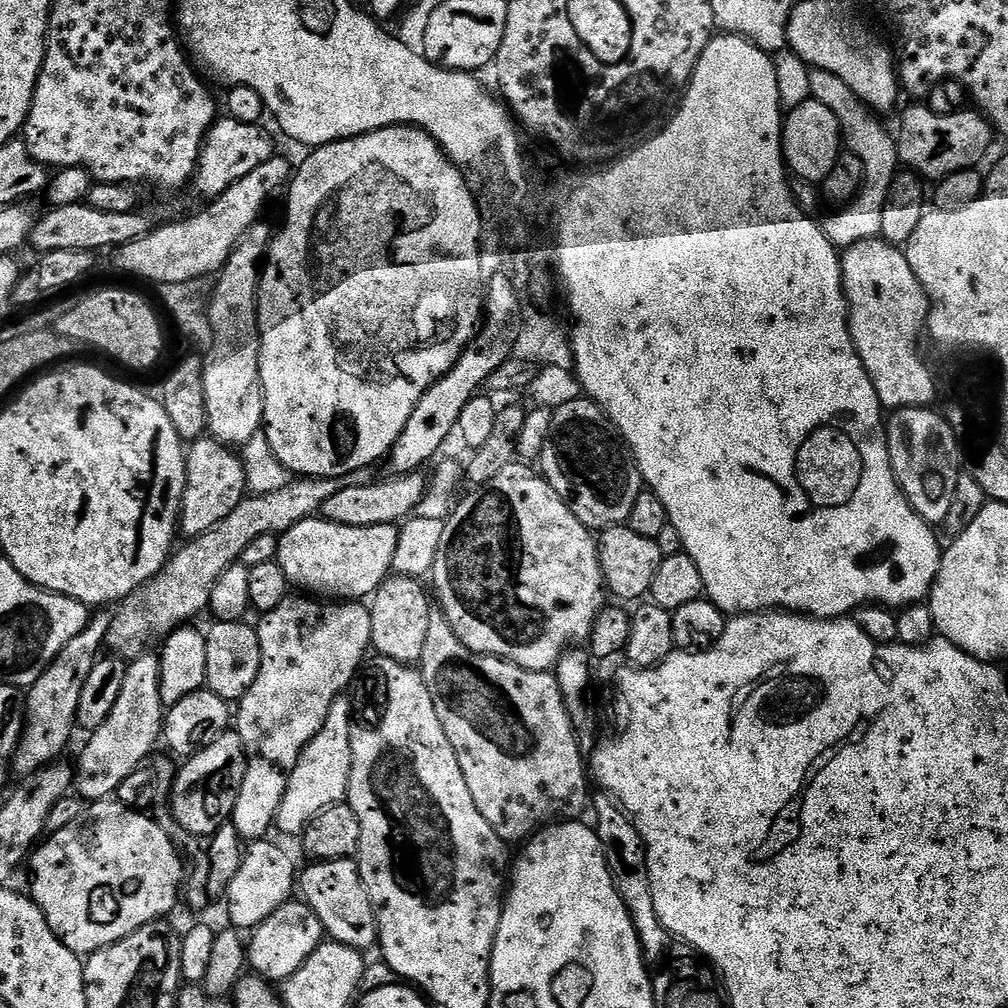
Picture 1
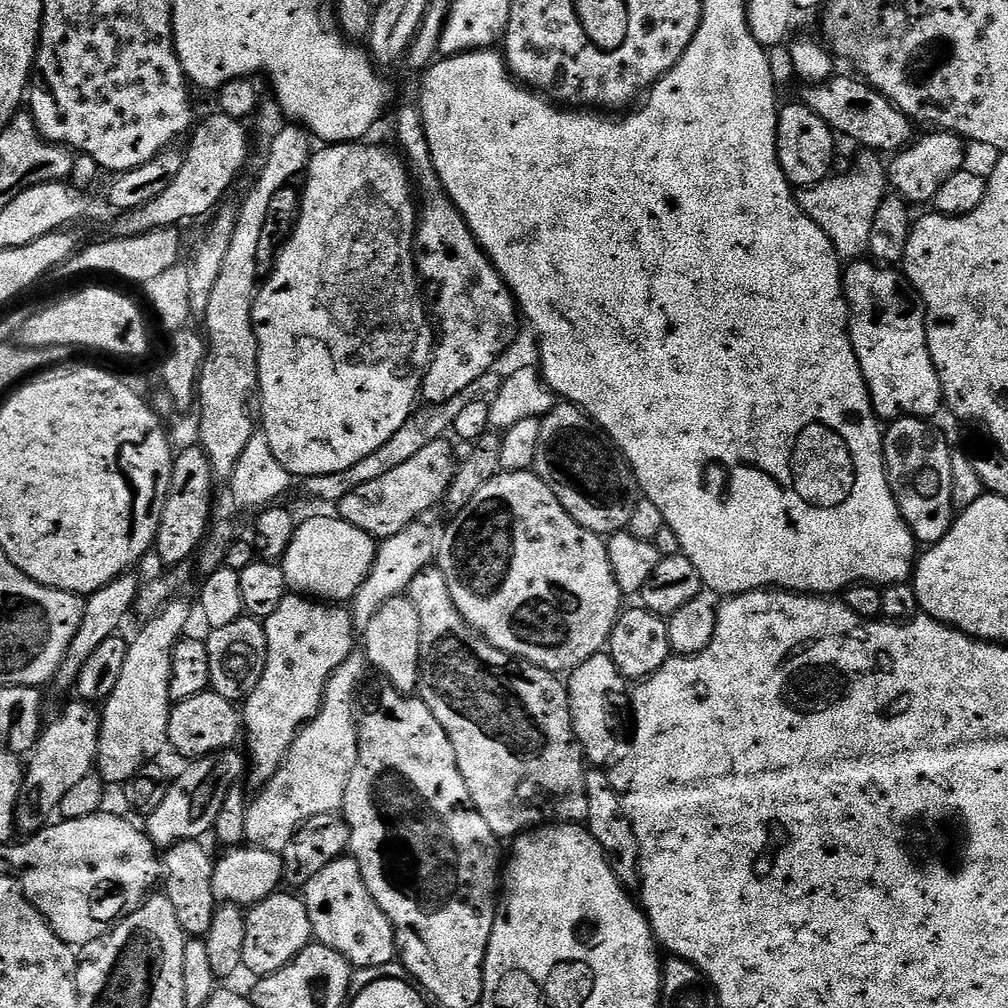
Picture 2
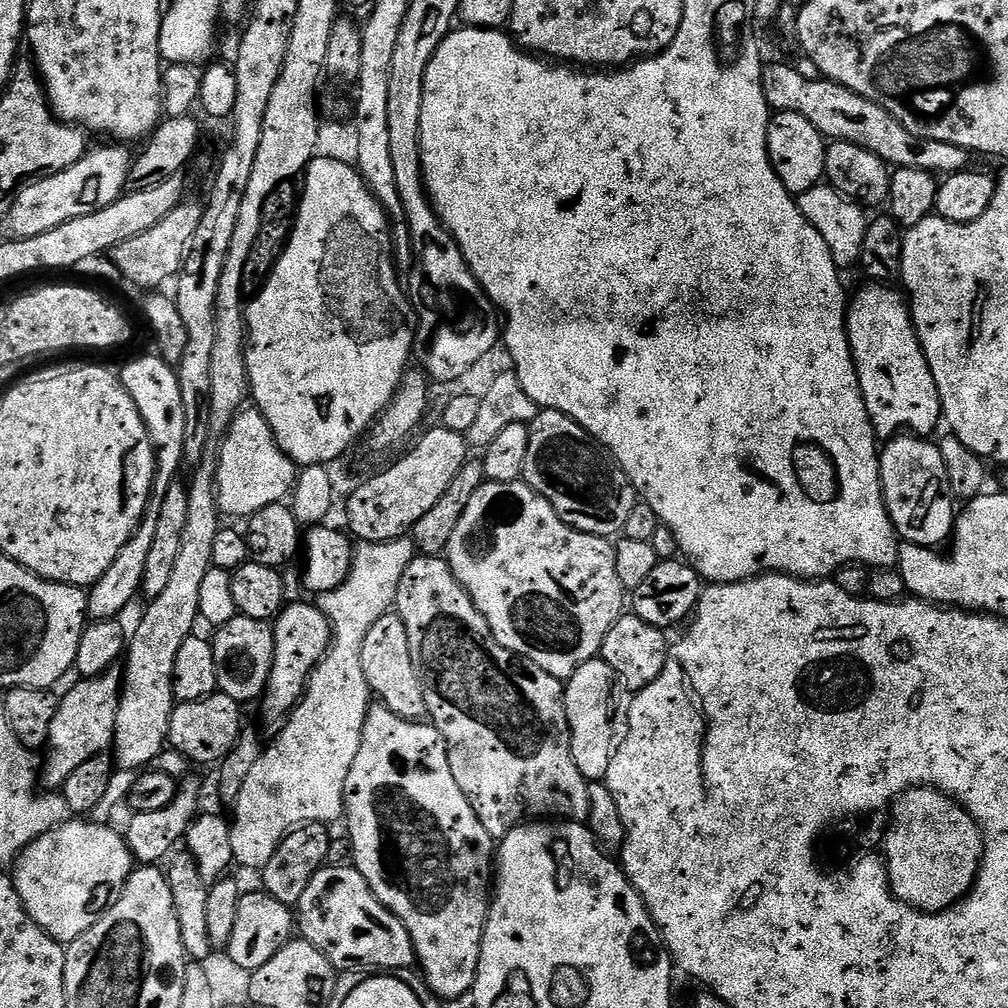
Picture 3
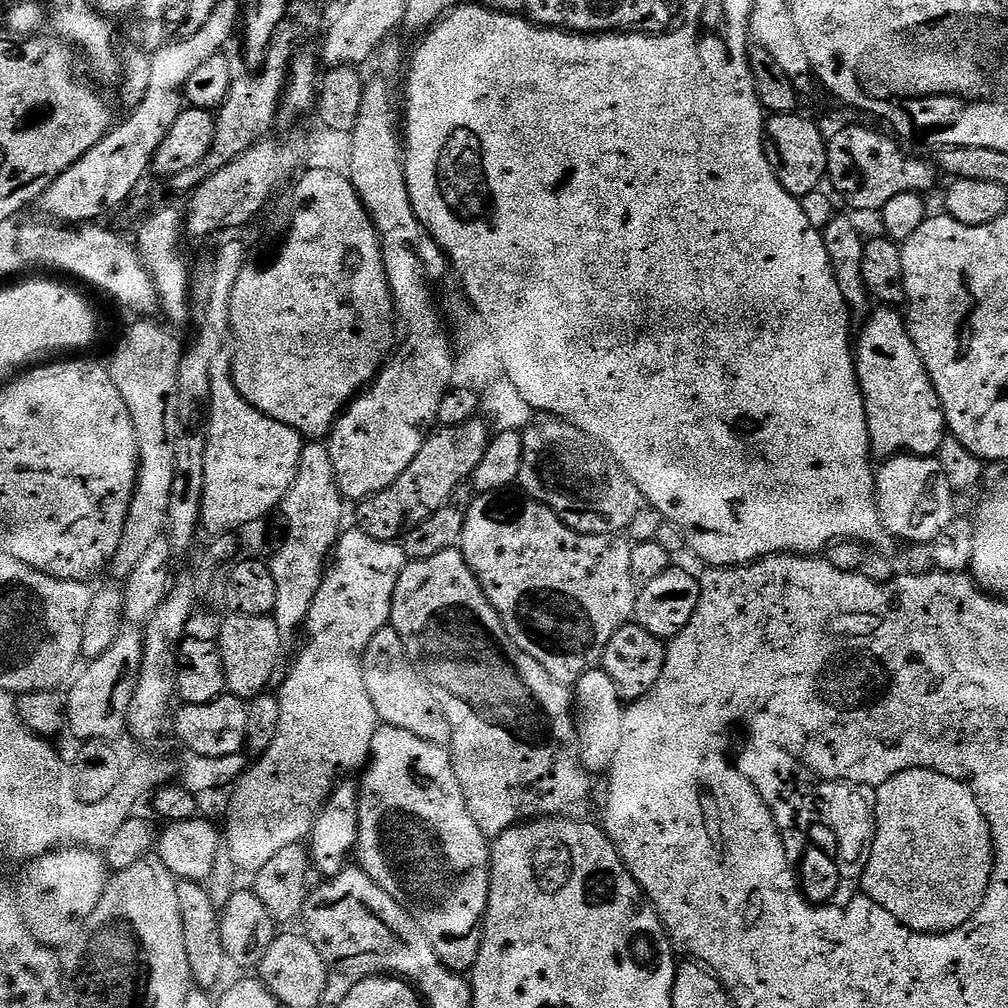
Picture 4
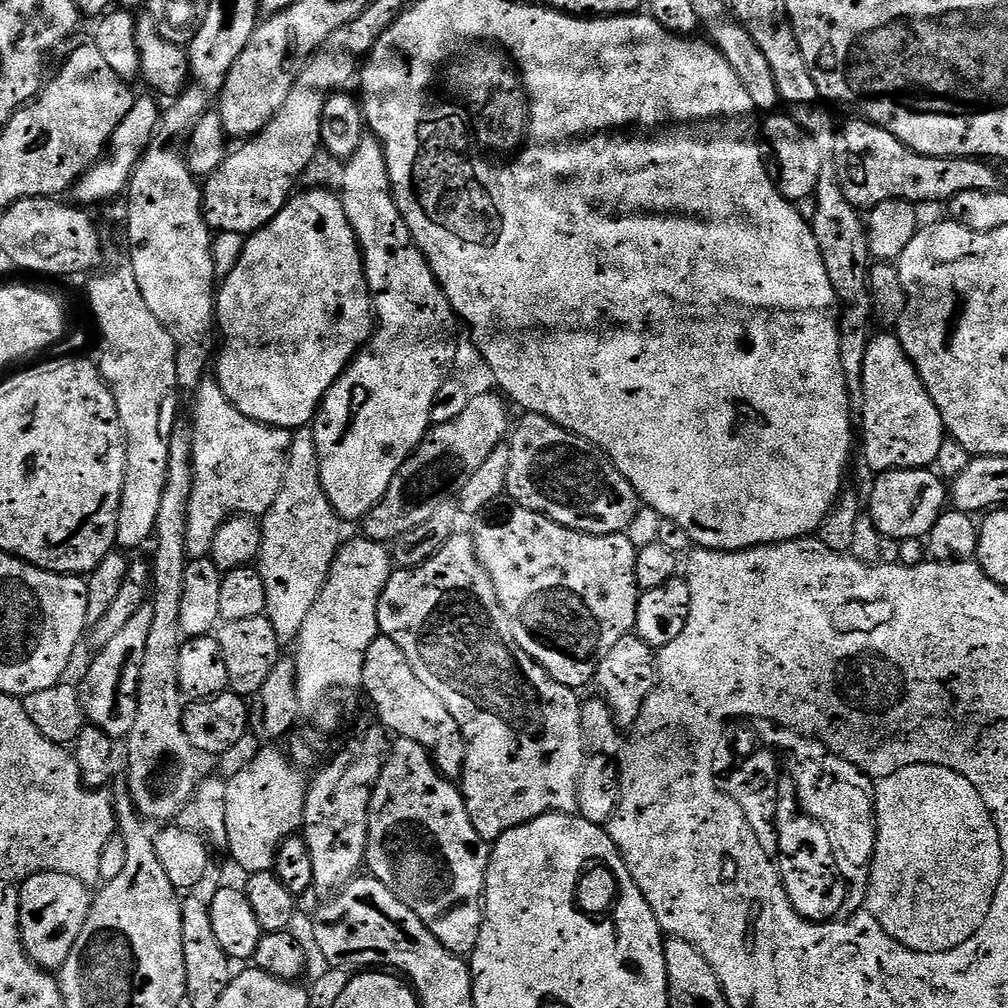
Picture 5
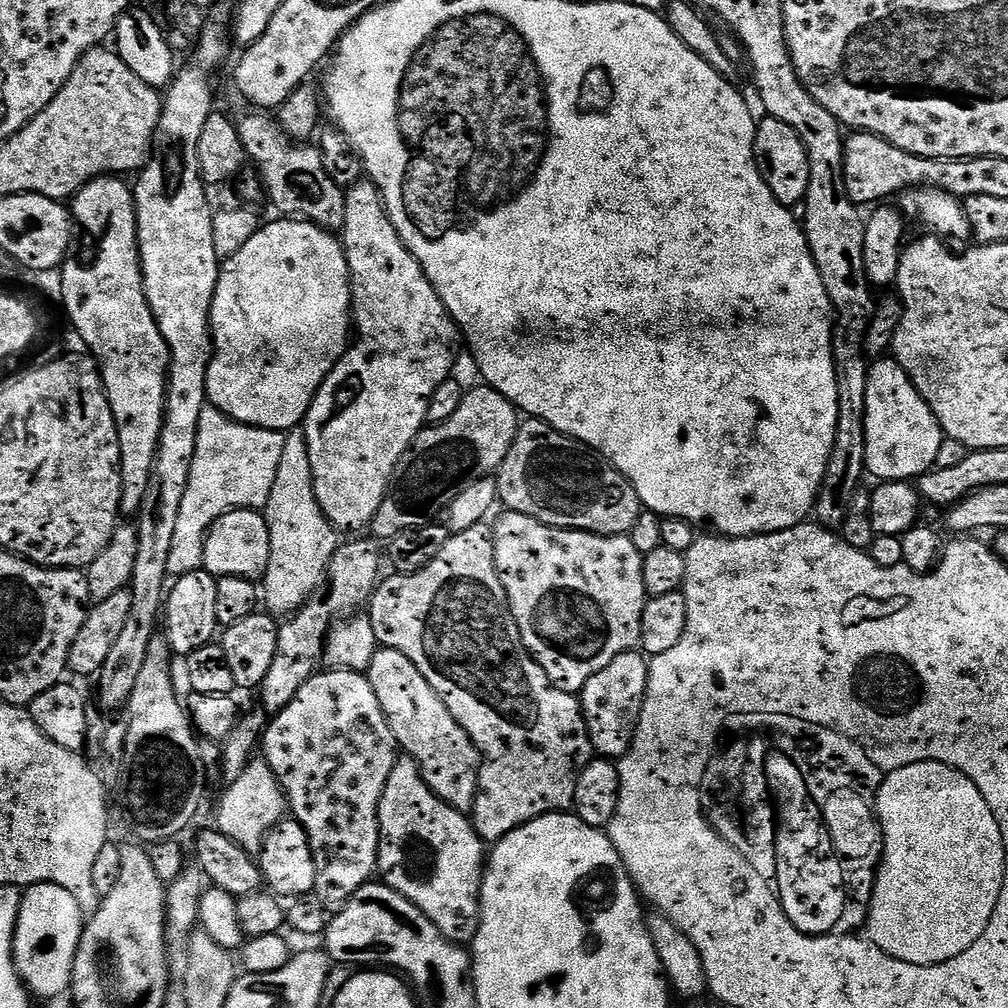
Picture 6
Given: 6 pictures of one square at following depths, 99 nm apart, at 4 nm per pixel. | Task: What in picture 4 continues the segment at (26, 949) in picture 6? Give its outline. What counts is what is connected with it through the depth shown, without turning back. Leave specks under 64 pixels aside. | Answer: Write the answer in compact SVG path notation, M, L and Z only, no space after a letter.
M58 848L37 860L27 861L22 871L18 899L26 926L38 942L50 948L60 950L71 945L90 914L94 914L108 886L110 869L103 855L91 848Z

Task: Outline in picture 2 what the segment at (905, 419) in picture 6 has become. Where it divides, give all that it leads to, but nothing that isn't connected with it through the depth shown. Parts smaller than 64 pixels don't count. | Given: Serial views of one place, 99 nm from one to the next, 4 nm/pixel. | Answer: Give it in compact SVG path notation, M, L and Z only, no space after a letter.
M861 258L849 263L843 269L842 275L844 296L848 300L848 336L852 339L854 354L866 378L866 386L870 390L870 398L877 416L884 422L901 420L904 416L932 418L944 404L944 392L940 389L940 379L930 358L923 311L918 310L913 297L906 291L901 273L891 267Z

